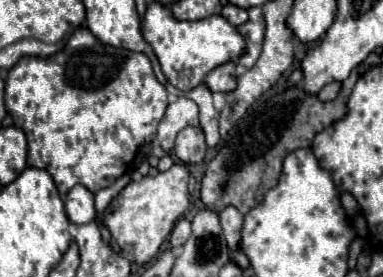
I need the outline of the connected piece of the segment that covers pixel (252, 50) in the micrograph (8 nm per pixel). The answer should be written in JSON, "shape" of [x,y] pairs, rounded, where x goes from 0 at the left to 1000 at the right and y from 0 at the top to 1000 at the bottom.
{"shape":[[[676,69],[676,76],[645,76],[645,83],[624,90],[619,112],[624,112],[629,134],[640,141],[640,184],[634,184],[634,199],[619,213],[619,227],[650,249],[650,242],[666,235],[666,220],[676,213],[681,162],[687,162],[692,83],[687,83],[687,69]]]}

